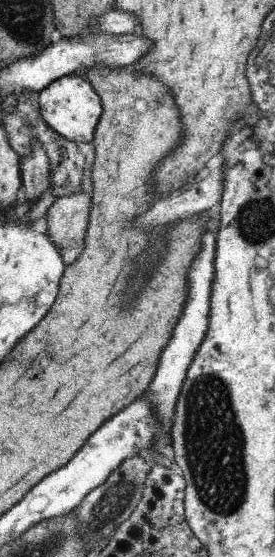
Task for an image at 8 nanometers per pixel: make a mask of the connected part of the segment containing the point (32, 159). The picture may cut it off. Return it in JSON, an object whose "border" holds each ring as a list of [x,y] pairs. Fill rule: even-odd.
{"border":[[[34,139],[31,153],[20,159],[20,196],[25,201],[35,201],[49,187],[48,159],[41,144]]]}

